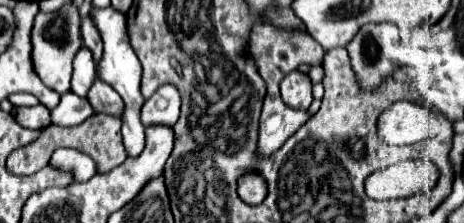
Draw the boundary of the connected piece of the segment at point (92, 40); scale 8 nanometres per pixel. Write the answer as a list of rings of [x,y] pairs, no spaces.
[[[84,18],[82,20],[82,38],[84,38],[84,46],[92,52],[92,58],[94,58],[94,64],[96,64],[96,70],[98,70],[98,64],[100,64],[100,58],[102,58],[102,38],[96,30],[96,26],[92,24],[90,18]]]

